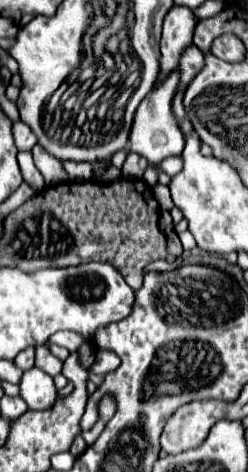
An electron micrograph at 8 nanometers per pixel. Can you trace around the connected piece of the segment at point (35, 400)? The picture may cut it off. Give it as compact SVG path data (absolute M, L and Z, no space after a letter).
M33 366L23 372L19 382L19 396L27 402L31 410L45 410L51 408L57 398L57 388L53 378L47 376L41 368Z

